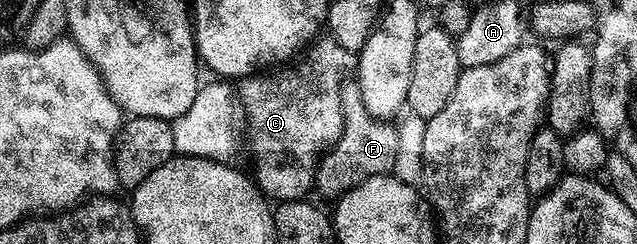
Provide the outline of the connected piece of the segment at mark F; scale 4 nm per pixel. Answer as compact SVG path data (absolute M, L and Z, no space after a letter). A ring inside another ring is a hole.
M348 82L343 85L340 106L344 114L342 133L333 148L323 156L318 164L316 192L329 202L337 201L345 192L350 192L360 182L373 176L389 176L396 166L397 127L385 120L377 120L364 104L357 83Z

